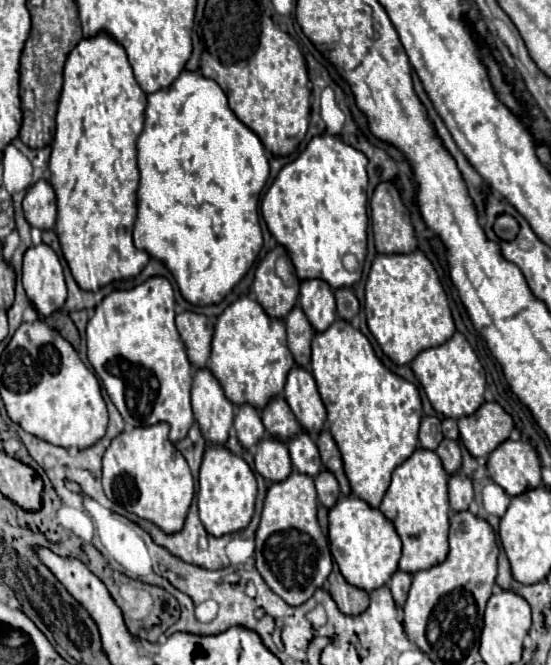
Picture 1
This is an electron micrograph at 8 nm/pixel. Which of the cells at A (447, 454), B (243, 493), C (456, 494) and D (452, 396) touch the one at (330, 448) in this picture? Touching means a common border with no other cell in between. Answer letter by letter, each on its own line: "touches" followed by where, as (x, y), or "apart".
A: apart
B: apart
C: apart
D: apart

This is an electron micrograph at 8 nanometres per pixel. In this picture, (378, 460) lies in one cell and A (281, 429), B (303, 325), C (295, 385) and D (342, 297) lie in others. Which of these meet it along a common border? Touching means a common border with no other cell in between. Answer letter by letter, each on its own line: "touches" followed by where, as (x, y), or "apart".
A: apart
B: touches (310, 350)
C: touches (319, 396)
D: touches (344, 319)

